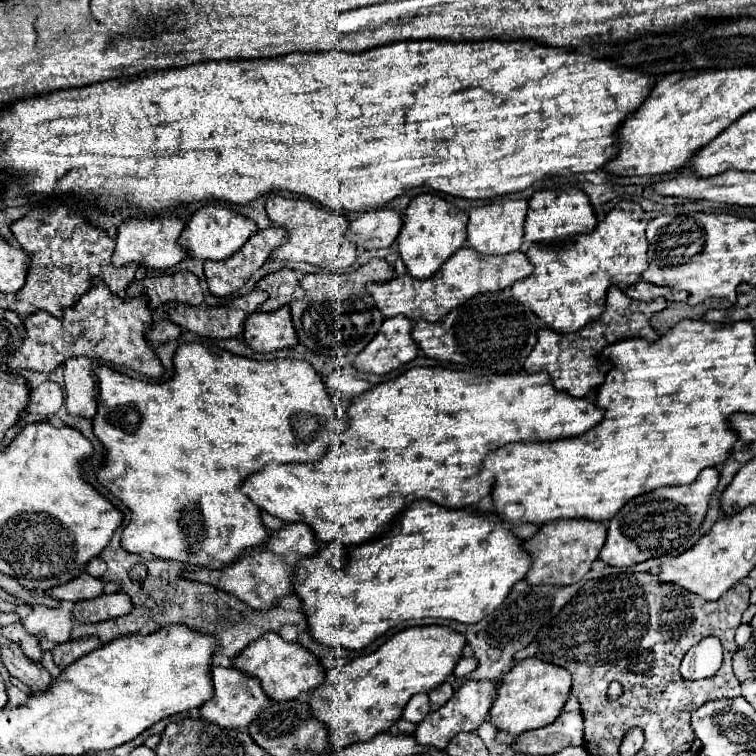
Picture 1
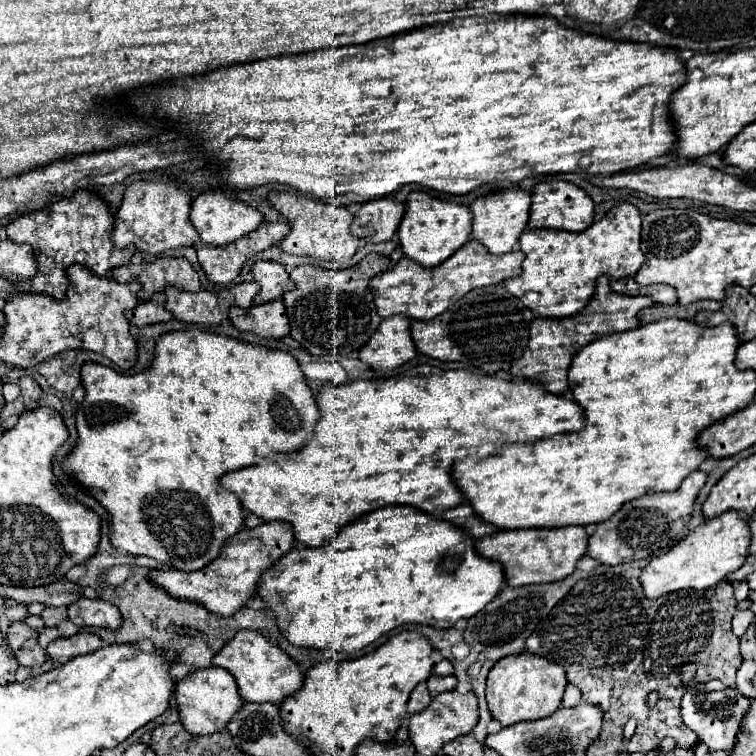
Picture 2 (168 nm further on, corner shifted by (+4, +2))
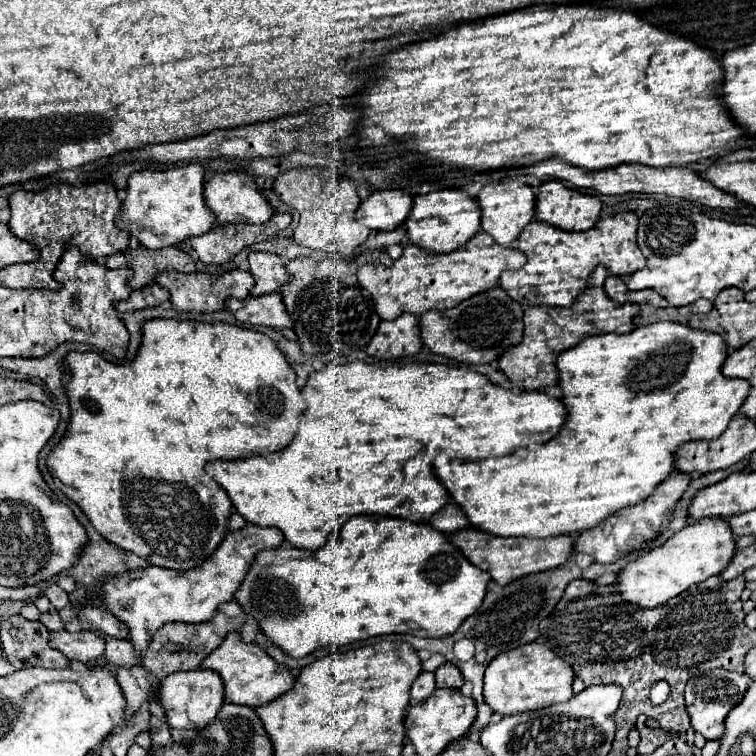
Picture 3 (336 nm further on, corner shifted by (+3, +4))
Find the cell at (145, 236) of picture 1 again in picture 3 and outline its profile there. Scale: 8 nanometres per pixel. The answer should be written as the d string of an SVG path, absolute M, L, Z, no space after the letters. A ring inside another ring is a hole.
M186 164L164 170L140 170L128 178L126 200L116 216L116 226L130 232L138 242L150 250L176 246L192 236L202 236L214 228L216 216L204 200L202 164Z

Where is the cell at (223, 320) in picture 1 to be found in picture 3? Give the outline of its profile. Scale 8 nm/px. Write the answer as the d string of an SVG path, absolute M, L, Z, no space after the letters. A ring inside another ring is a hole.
M230 270L222 274L208 274L208 272L194 272L194 274L178 274L178 272L160 272L156 282L170 292L172 308L178 312L216 312L224 308L224 300L234 296L244 300L254 286L254 276L248 270Z

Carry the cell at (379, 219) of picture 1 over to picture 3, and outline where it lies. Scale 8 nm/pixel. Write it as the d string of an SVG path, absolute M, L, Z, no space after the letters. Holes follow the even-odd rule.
M376 190L356 210L356 218L372 230L398 228L412 208L412 196L402 190Z

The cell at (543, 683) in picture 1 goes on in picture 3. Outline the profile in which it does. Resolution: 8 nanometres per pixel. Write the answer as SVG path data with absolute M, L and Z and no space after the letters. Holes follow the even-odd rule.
M530 642L524 644L522 648L510 650L494 658L488 664L484 672L484 700L500 716L540 710L570 700L574 696L572 682L574 682L574 672L568 662L556 656L556 652L550 650L546 644Z

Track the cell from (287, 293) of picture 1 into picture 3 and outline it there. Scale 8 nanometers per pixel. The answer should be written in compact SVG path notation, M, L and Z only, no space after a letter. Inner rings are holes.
M252 252L248 256L248 264L250 264L250 272L254 274L254 280L256 280L256 284L250 292L252 296L278 292L280 286L292 278L288 274L288 270L284 268L284 264L280 262L280 258L270 252Z

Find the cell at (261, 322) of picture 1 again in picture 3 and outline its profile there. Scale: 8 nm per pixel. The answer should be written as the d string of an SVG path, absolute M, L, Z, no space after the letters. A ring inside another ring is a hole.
M278 292L256 298L248 296L246 300L228 298L226 306L240 322L248 322L254 326L270 326L270 328L292 328L292 320Z

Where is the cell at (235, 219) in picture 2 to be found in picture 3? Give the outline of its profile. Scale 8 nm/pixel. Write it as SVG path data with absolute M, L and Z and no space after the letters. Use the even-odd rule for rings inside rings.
M244 172L214 174L204 186L204 198L206 198L210 210L216 214L218 224L236 224L238 220L244 220L248 224L264 224L274 214L272 206L268 204L264 194L258 190L256 182Z

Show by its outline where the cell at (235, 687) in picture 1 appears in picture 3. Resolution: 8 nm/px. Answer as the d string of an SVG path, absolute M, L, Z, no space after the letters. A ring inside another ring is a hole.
M212 670L174 672L160 682L158 698L166 712L168 728L202 730L202 726L210 724L216 718L218 710L224 704L224 686L222 686L222 678Z

